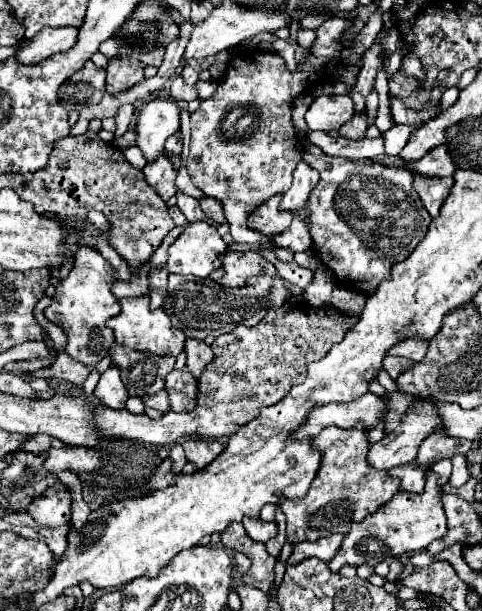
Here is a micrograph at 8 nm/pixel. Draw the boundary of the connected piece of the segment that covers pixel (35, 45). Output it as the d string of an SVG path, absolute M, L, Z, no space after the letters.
M64 26L64 28L44 28L34 40L24 40L16 52L16 58L22 64L36 64L46 60L58 52L66 52L76 44L78 28Z

